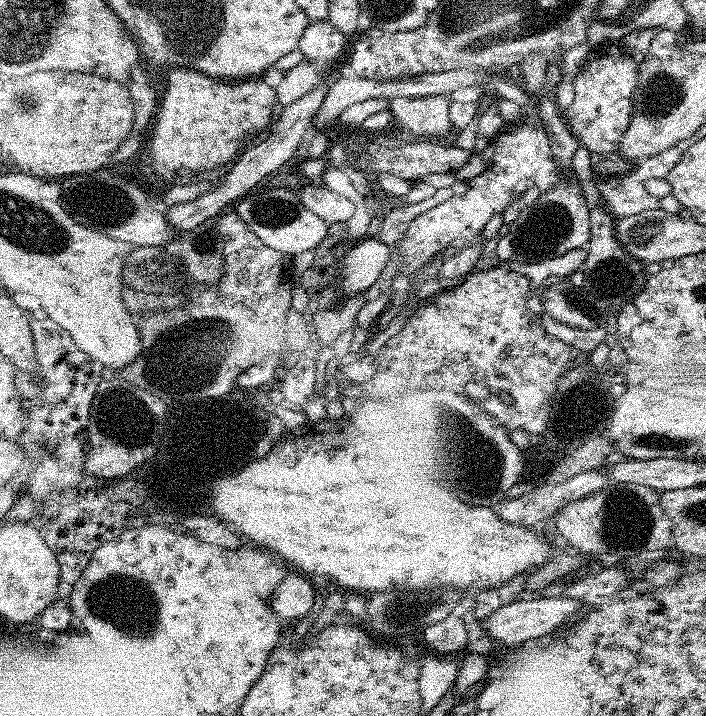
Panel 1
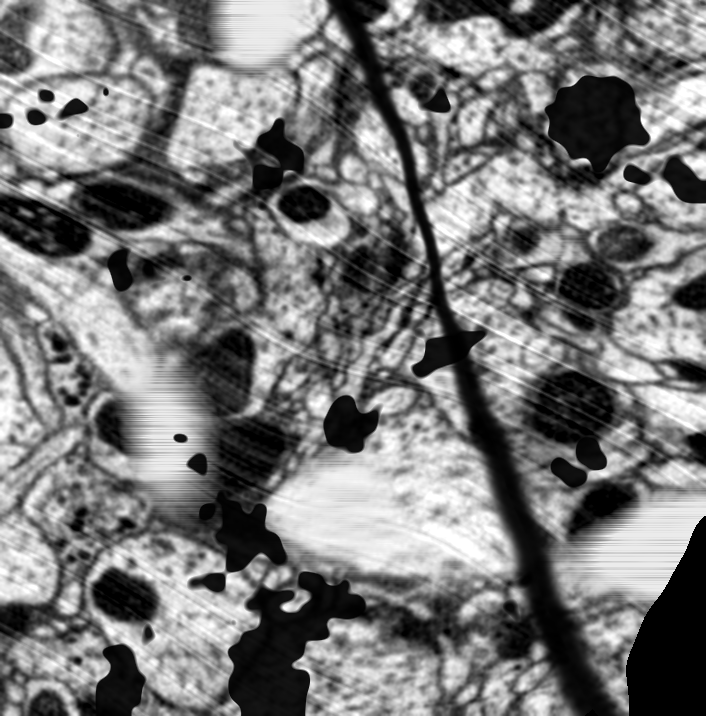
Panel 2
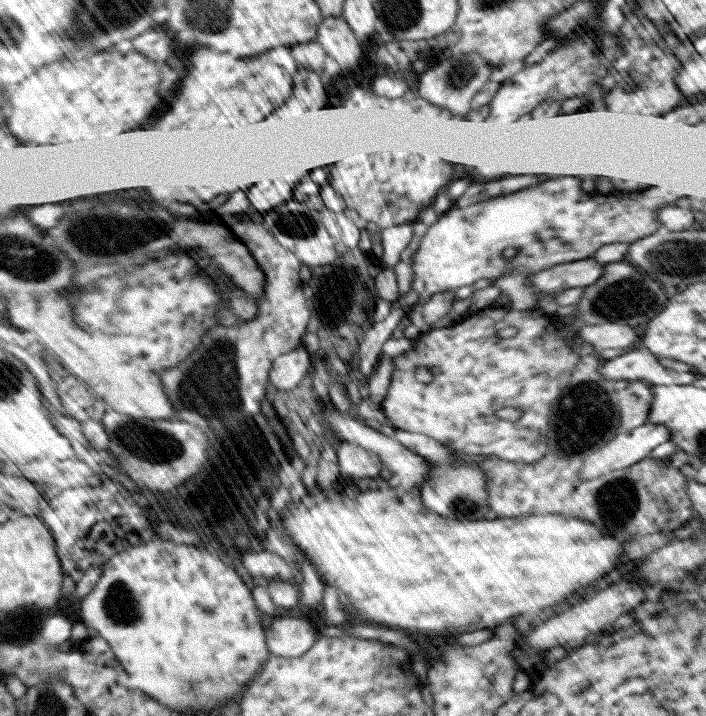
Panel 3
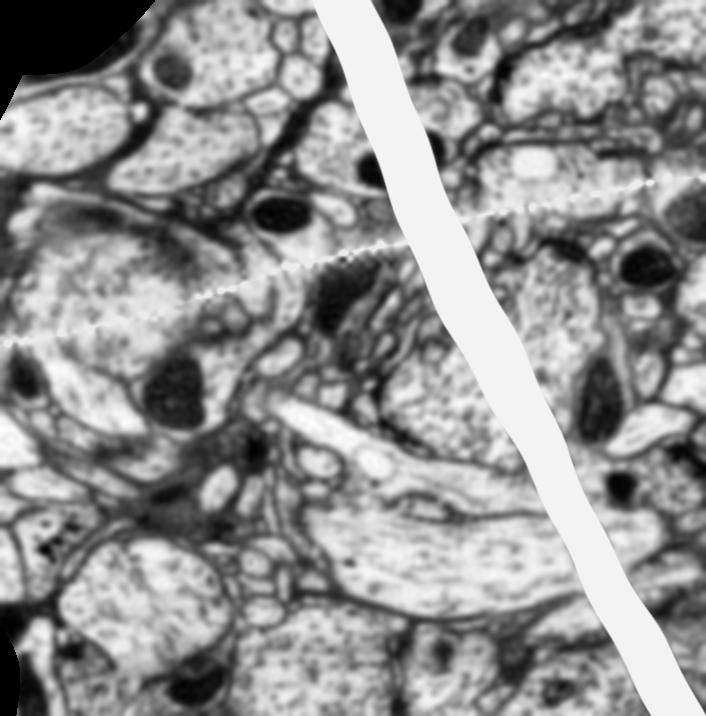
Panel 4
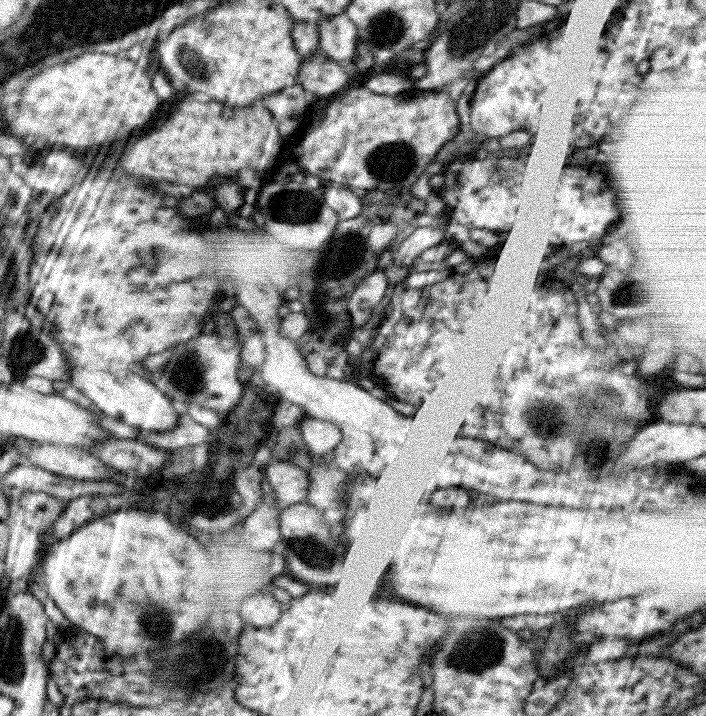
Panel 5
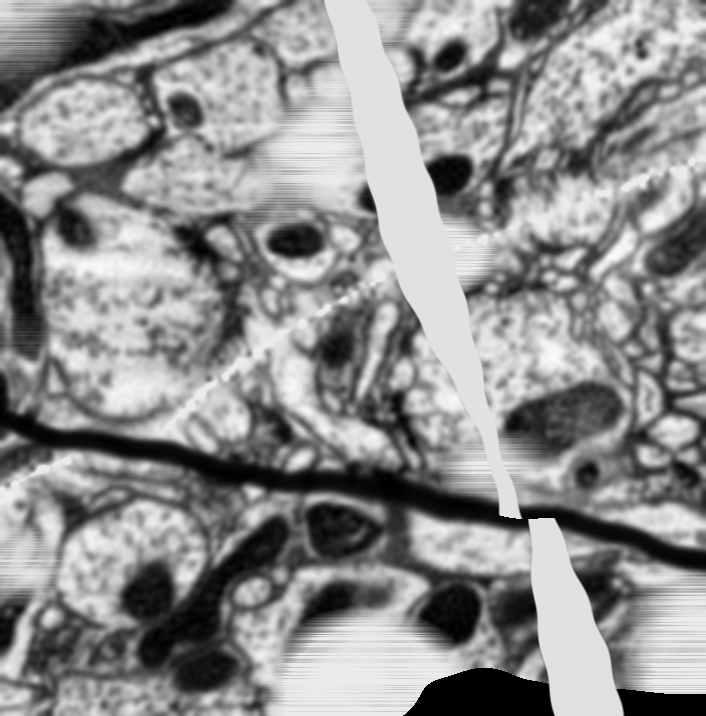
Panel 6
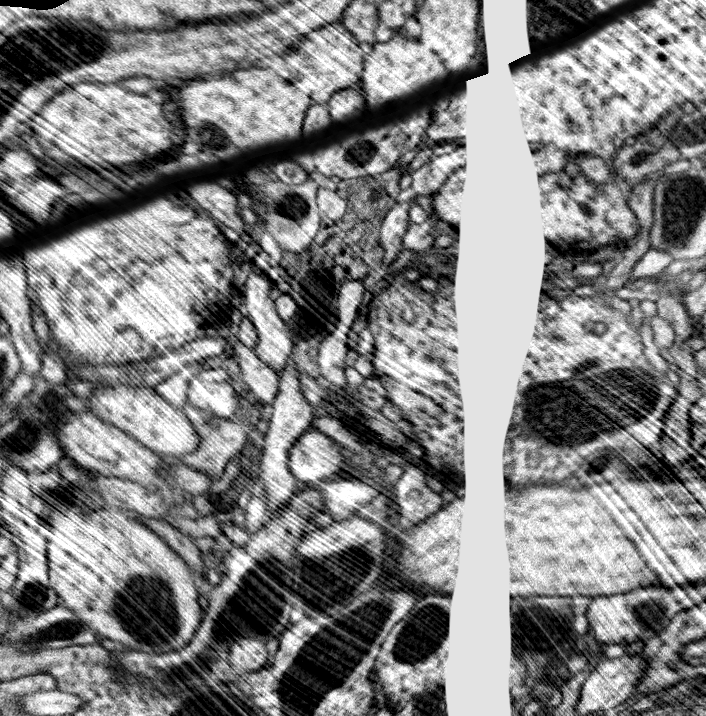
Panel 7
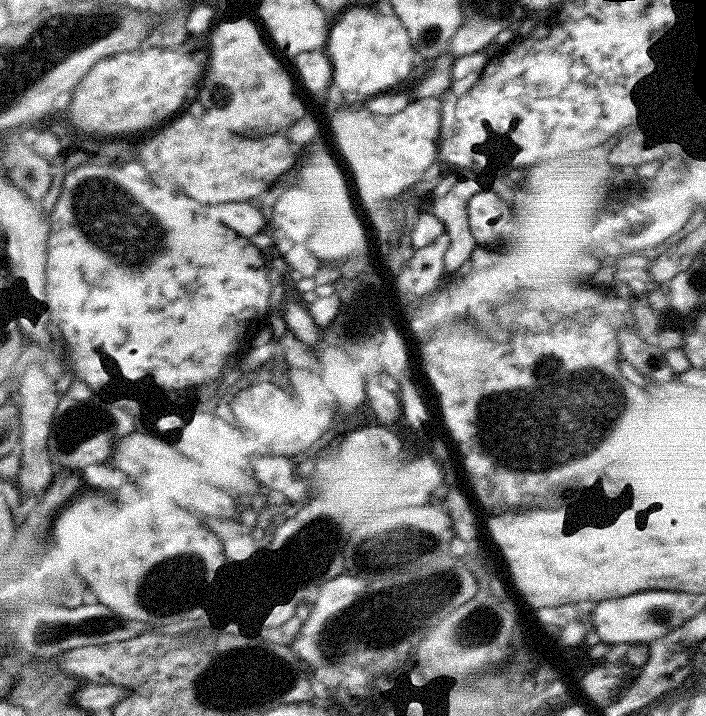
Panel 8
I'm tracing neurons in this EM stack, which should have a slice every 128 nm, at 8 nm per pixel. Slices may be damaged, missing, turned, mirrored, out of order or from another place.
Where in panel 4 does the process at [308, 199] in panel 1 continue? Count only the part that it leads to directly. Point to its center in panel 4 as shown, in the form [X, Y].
[340, 212]

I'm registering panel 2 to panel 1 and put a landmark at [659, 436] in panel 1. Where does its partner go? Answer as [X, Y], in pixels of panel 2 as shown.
[670, 435]

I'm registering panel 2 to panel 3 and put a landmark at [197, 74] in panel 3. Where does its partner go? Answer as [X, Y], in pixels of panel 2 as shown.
[202, 96]

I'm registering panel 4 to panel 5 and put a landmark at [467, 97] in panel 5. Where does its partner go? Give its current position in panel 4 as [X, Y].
[488, 81]

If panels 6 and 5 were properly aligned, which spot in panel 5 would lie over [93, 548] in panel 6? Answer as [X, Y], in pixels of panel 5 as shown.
[81, 556]

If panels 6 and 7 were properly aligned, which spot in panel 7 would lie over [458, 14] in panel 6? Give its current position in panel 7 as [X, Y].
[403, 57]

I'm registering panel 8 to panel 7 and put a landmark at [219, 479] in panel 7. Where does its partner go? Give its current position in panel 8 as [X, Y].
[278, 463]

